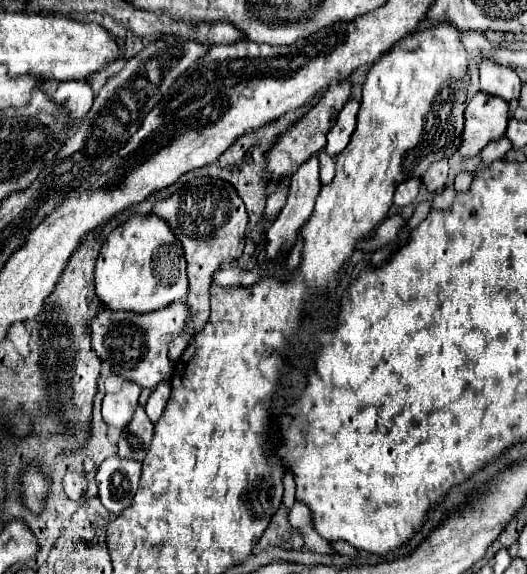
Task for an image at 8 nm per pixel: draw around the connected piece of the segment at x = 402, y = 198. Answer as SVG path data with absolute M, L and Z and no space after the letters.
M409 178L409 180L405 180L405 182L397 188L397 192L395 192L395 204L397 204L397 206L413 204L415 198L417 198L419 186L421 186L421 180L419 180L419 178Z

